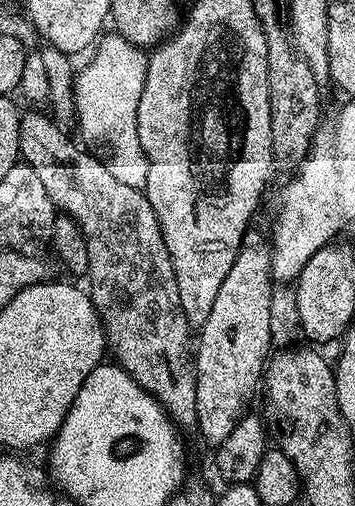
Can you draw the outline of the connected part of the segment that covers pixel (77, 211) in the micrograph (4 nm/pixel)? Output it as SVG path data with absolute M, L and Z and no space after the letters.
M26 111L19 126L20 159L35 170L54 209L70 216L83 234L89 259L87 291L101 325L105 327L105 343L112 359L147 395L161 403L163 411L182 433L192 433L197 427L197 377L190 357L189 360L185 357L185 347L191 344L191 325L179 302L175 270L171 266L155 210L151 210L151 202L147 202L142 189L119 182L104 159L96 160L91 153L80 152L65 132L68 131L59 130L56 120Z

